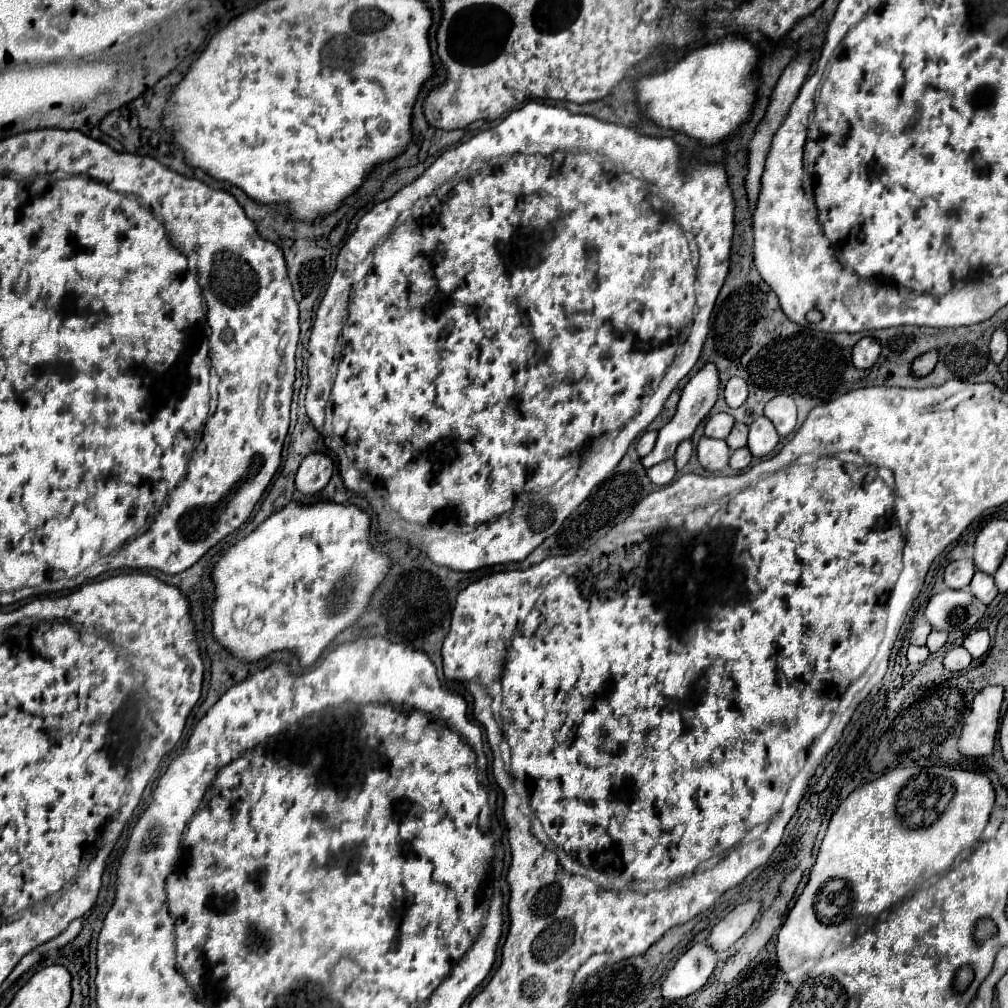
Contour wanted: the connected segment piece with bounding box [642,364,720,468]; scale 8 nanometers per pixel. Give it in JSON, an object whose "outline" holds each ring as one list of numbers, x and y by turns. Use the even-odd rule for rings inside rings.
{"outline":[[706,364,706,366,702,366,702,368,690,378,690,382,684,386,682,396,680,396,680,402,678,402,678,410,676,410,674,418,658,432,658,440,656,440,654,450,652,450,648,456,642,458,642,466,644,466,644,468,652,468,652,466,656,466,656,464,660,464,660,462,672,458,674,452,676,452,676,448,678,448,678,444,692,438,696,426,698,426,698,424,708,416,708,412,714,408,714,404,716,404,716,400,718,400,718,390,720,390,720,378,718,378,718,368,716,368,716,364]]}

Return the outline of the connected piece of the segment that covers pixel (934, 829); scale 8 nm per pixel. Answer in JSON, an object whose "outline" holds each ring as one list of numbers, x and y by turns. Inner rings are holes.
{"outline":[[894,768,894,770,886,772,886,774,882,774,880,778,876,778,876,780,872,780,872,782,868,782,868,784,856,788,856,790,836,808,836,812,834,812,832,818,830,818,826,836,824,836,824,840,822,840,818,860,816,860,816,864,814,864,814,868,812,868,812,872,810,872,810,880,808,880,804,892,800,894,796,906,790,910,790,920,786,920,784,926,782,926,780,932,778,932,778,946,776,946,776,952,778,952,778,964,780,964,780,968,782,968,784,972,790,972,792,968,800,966,804,960,820,958,822,952,826,950,826,946,828,946,830,942,842,942,842,938,844,938,846,934,854,934,854,932,856,932,856,926,858,926,866,916,870,916,870,914,880,914,882,910,890,908,890,906,896,904,900,898,904,898,910,890,914,890,914,888,918,886,918,882,924,882,924,880,930,878,932,874,942,874,942,872,946,872,946,870,952,866,954,858,956,858,962,850,972,848,972,846,980,840,982,830,984,830,984,826,988,824,990,812,992,812,992,808,994,808,994,788,992,788,988,776,986,776,986,774,978,774,978,772,968,772,968,770,952,770,952,786,956,788,956,794,954,794,954,798,950,800,950,806,946,806,944,814,936,820,936,824,932,824,932,826,928,826,928,828,908,828,908,826,902,824,902,818,900,818,900,814,898,814,898,810,896,810,896,802,898,802,900,790,902,790,902,788,910,782,910,778,914,778,918,772,920,772,920,768]]}

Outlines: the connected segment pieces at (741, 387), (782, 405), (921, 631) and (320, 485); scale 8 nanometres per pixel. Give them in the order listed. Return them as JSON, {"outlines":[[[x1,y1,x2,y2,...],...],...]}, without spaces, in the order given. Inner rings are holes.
{"outlines":[[[730,378,728,384,726,384,724,394,726,394,728,406,730,406,730,408,738,408,738,406,742,406,742,404,746,402,746,398,748,398,748,384,746,384,744,380,740,380,740,378]],[[788,396,772,398,764,408,764,416,776,426,776,430,782,438,792,434,792,430,796,428,796,418,798,418,796,404]],[[922,622,922,624,918,624,914,630,912,630,912,638,910,638,910,642,912,644,918,644,918,646,924,646,926,644,926,638,928,638,928,634,930,634,930,624,928,622]],[[314,452,306,456,296,474,296,490,306,496,314,496,322,492,330,482,332,468,334,468,332,460,322,452]]]}

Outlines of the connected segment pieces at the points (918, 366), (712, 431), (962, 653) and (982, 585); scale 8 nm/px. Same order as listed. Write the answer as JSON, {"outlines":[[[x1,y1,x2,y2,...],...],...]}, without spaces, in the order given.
{"outlines":[[[930,350,930,352,918,356,918,358,912,362,912,374,914,374,914,376,926,376,928,372,934,370,936,362,938,362,938,352,936,352,936,350]],[[714,414,710,416,710,420,706,422,706,428,704,428,704,434,708,438,718,438,718,440,724,440,728,436,728,432,732,430,734,426,734,418,730,414]],[[956,646,956,648,948,650,946,656,944,656,944,668,952,670,952,672,968,668,970,662,972,662,972,656,962,646]],[[980,570,974,574,974,578,972,578,968,588,982,604,990,604,998,594,998,588,994,586,994,578,984,574,984,572,980,572]]]}

